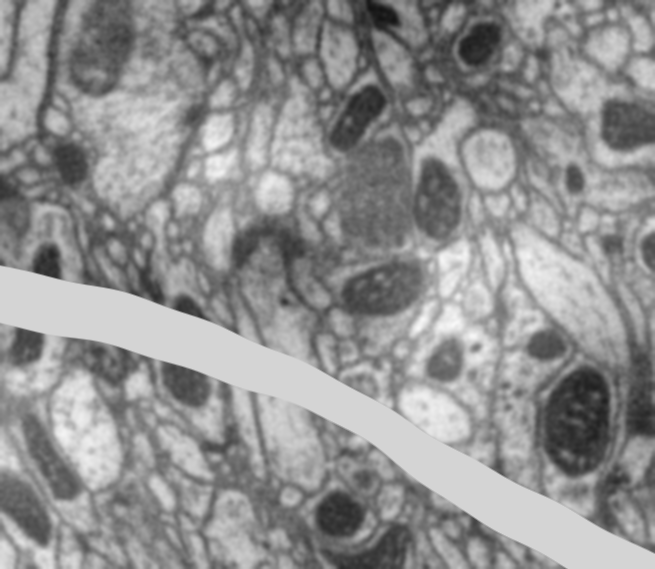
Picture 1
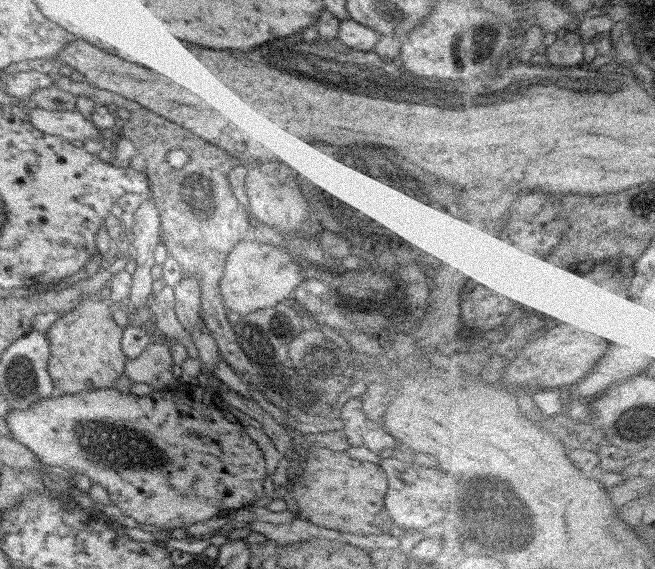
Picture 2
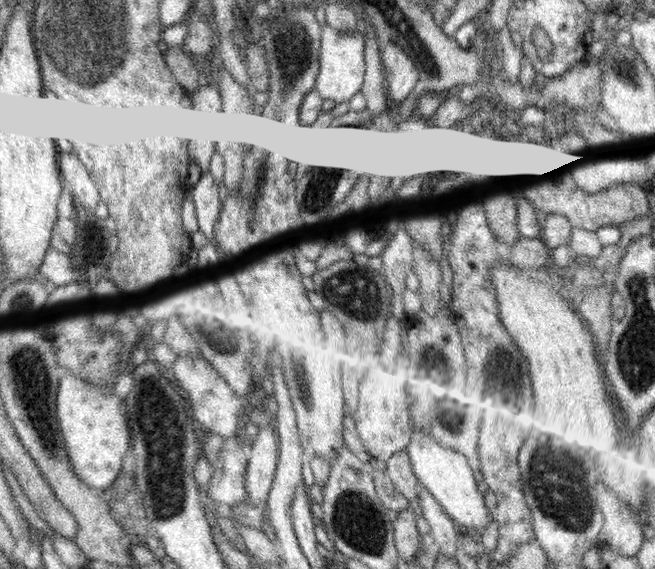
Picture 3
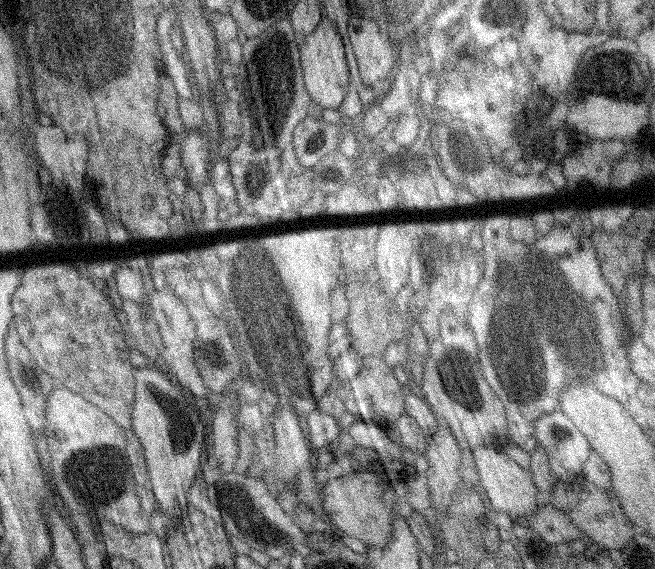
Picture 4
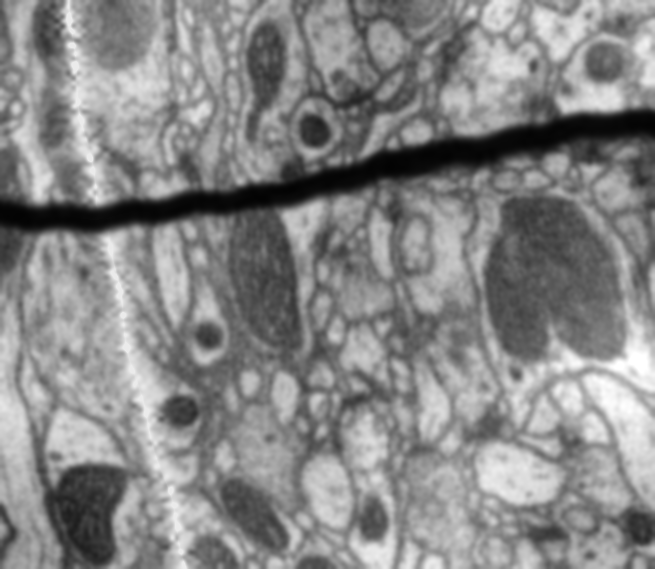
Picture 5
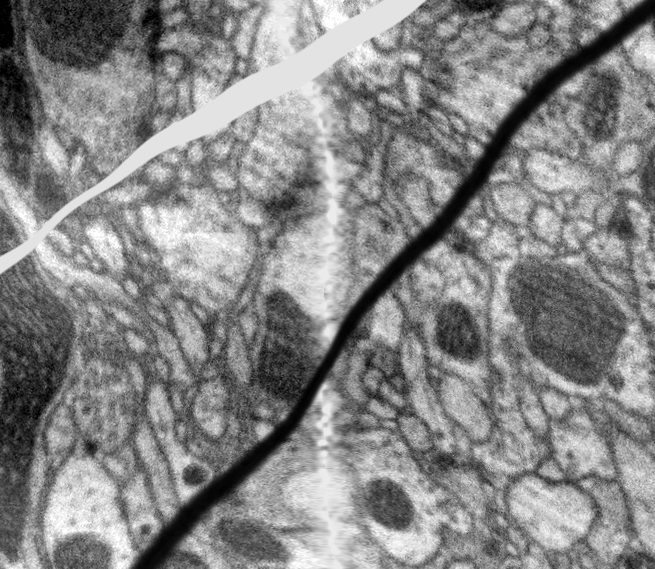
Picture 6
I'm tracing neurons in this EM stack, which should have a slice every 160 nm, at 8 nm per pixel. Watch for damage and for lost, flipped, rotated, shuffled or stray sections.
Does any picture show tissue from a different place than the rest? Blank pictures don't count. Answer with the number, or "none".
2

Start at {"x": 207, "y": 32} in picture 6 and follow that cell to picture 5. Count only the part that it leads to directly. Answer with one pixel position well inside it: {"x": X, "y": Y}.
{"x": 199, "y": 116}

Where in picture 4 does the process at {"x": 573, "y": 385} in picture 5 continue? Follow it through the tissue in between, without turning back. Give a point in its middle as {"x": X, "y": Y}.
{"x": 565, "y": 447}

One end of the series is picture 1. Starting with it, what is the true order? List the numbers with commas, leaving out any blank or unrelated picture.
1, 3, 4, 5, 6

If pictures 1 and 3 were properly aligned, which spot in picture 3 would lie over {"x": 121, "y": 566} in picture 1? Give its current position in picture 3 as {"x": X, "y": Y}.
{"x": 133, "y": 556}

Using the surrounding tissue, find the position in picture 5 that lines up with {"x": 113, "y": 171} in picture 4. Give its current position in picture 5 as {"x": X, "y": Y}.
{"x": 129, "y": 140}

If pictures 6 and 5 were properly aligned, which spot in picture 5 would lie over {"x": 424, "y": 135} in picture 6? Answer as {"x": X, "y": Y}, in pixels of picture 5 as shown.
{"x": 404, "y": 140}

